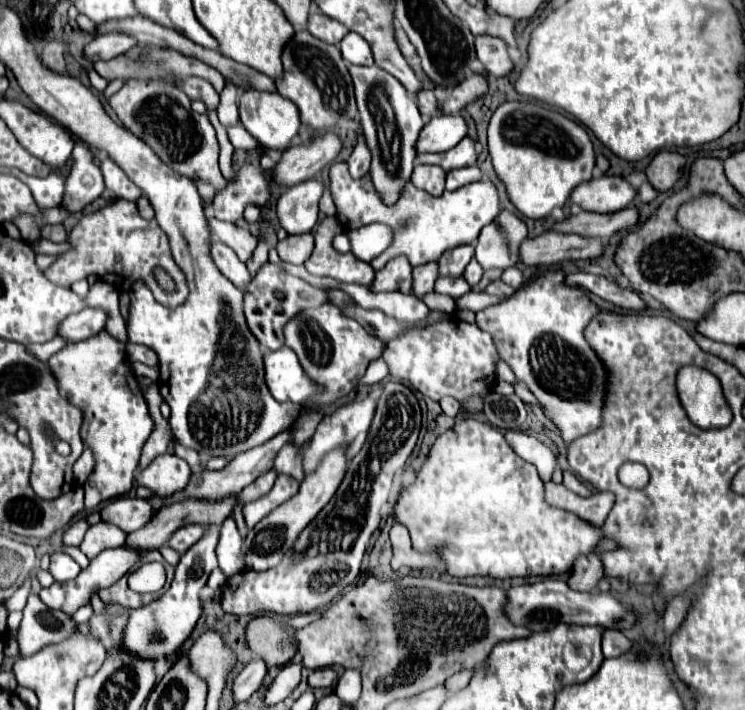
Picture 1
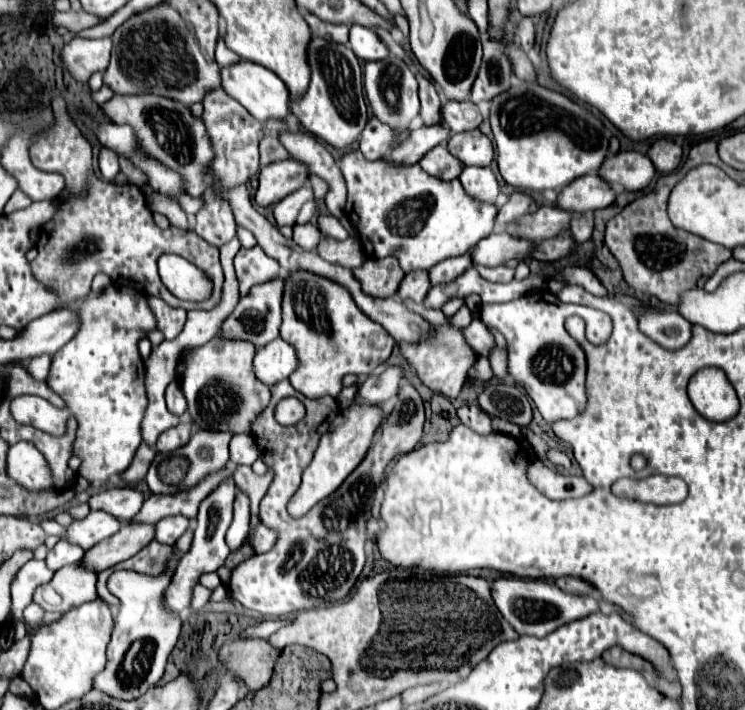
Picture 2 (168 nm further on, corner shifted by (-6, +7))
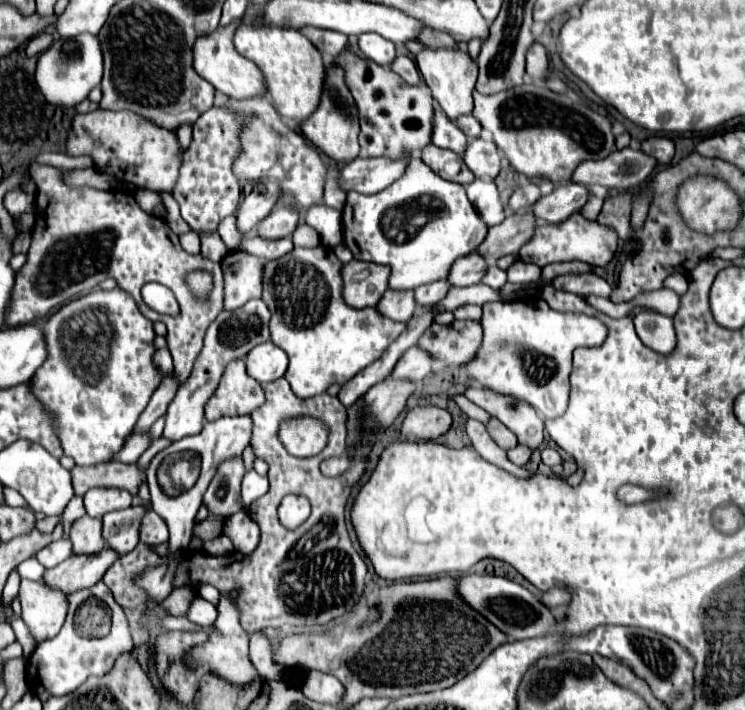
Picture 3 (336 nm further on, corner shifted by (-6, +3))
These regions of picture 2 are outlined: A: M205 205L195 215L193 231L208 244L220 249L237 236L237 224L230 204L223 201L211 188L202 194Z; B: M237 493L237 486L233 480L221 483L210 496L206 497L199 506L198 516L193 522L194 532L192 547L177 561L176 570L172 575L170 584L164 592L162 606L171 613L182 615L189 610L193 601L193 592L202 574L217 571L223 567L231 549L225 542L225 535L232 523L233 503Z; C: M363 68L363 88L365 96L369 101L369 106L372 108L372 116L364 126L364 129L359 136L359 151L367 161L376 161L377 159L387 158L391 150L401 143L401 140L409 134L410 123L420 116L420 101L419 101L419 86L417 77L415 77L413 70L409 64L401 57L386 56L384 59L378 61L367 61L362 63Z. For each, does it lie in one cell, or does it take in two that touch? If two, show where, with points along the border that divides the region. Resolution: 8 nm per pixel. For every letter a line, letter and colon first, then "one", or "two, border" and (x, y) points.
A: one
B: one
C: two, border (372, 115), (392, 129), (394, 133), (392, 144), (394, 146)

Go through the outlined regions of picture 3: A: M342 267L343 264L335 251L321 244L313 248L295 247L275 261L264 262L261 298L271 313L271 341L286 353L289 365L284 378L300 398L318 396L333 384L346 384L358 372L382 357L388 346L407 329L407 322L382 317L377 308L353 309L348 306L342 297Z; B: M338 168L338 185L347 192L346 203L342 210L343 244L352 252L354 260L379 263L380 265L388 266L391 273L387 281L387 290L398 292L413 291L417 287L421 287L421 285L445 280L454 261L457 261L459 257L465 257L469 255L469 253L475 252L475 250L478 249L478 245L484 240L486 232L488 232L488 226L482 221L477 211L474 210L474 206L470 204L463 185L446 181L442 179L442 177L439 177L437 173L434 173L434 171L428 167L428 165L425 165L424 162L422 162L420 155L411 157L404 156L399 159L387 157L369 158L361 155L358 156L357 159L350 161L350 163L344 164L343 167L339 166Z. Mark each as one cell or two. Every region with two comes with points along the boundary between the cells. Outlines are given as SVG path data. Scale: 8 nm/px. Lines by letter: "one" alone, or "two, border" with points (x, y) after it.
A: one
B: two, border (409, 157), (404, 171), (383, 189), (375, 193), (357, 192), (353, 189), (347, 192)

